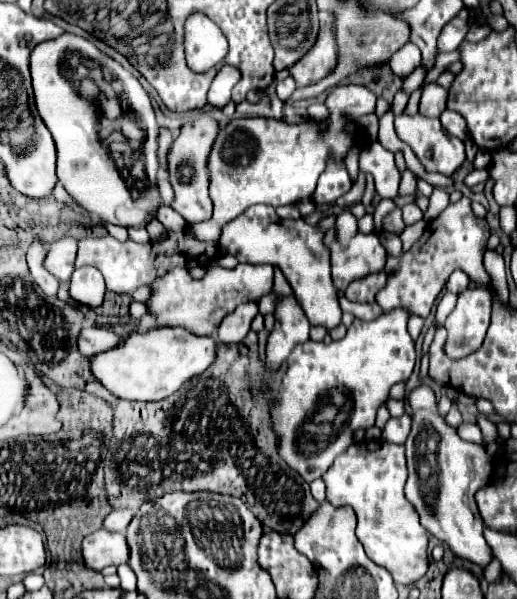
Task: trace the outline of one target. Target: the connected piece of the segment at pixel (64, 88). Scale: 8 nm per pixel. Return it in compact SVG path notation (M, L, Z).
M64 33L56 39L44 41L44 43L36 45L32 51L30 73L32 73L34 95L36 95L36 107L56 141L58 179L64 185L64 189L74 197L74 201L84 211L98 217L100 221L122 225L122 227L144 227L152 217L156 217L156 209L160 205L160 195L156 189L156 169L158 169L156 145L146 143L146 179L142 181L142 191L134 191L134 197L132 197L130 187L126 185L126 181L118 173L116 163L108 155L108 149L100 143L100 139L96 135L98 105L80 97L78 91L70 85L70 81L60 75L60 63L62 63L62 57L66 55L66 51L80 53L92 61L100 61L100 65L106 65L108 71L124 83L124 97L130 101L132 111L136 111L142 125L146 127L148 139L158 137L158 125L154 119L154 107L150 103L150 97L146 95L144 87L130 71L126 71L118 61L104 55L92 41L88 41L80 35Z

